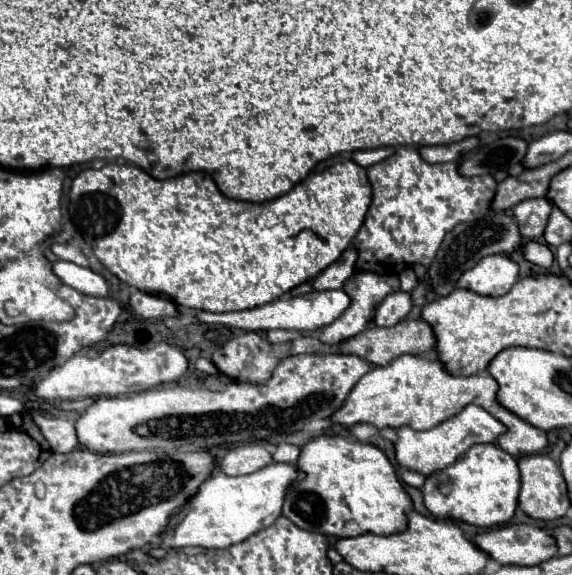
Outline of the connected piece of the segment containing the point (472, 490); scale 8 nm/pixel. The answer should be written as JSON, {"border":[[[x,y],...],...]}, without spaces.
{"border":[[[494,443],[472,445],[462,459],[426,477],[422,487],[426,509],[438,519],[464,521],[476,527],[504,525],[514,517],[520,491],[516,459]]]}

